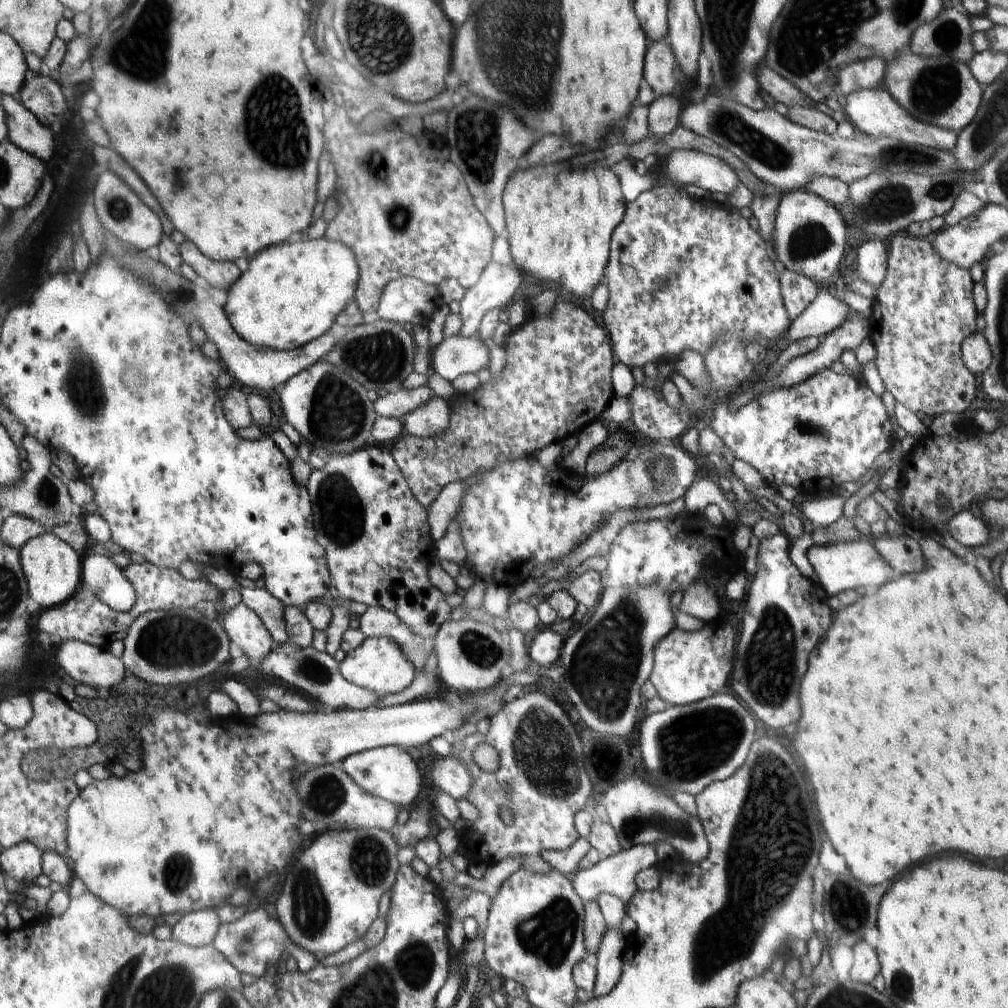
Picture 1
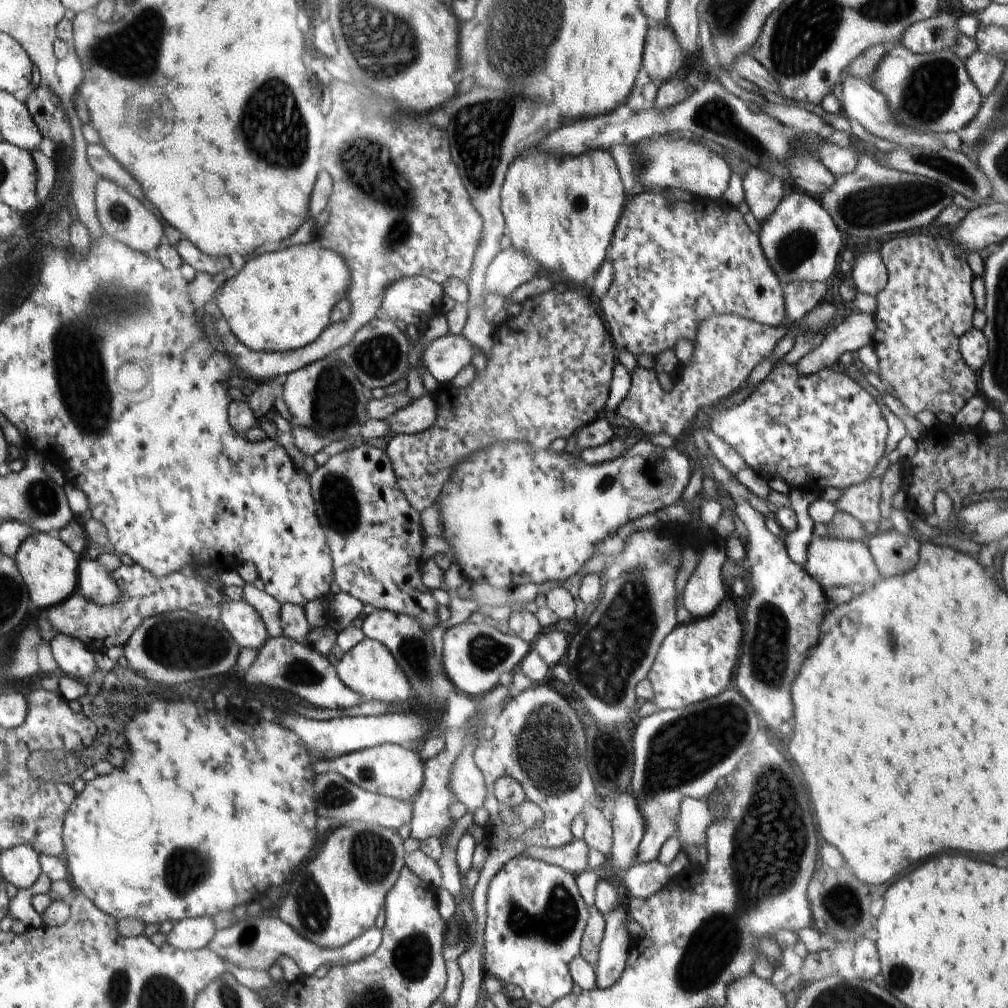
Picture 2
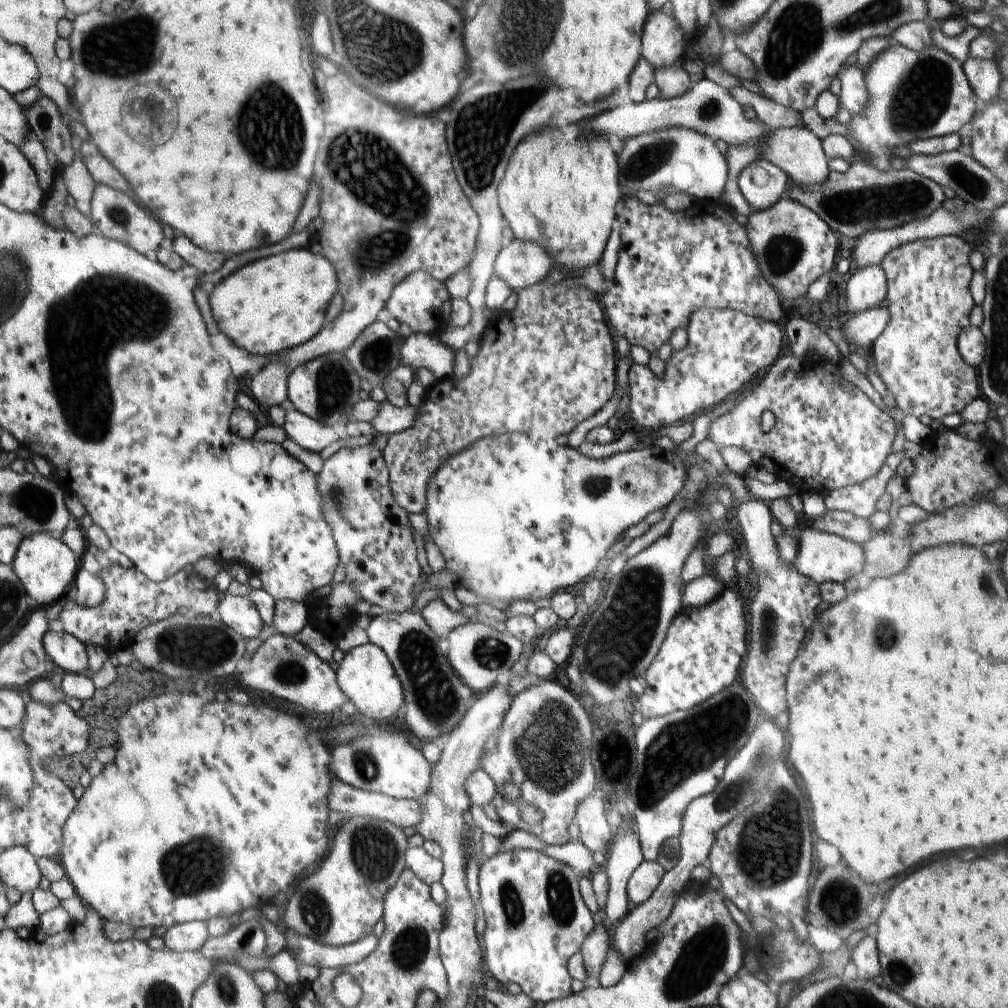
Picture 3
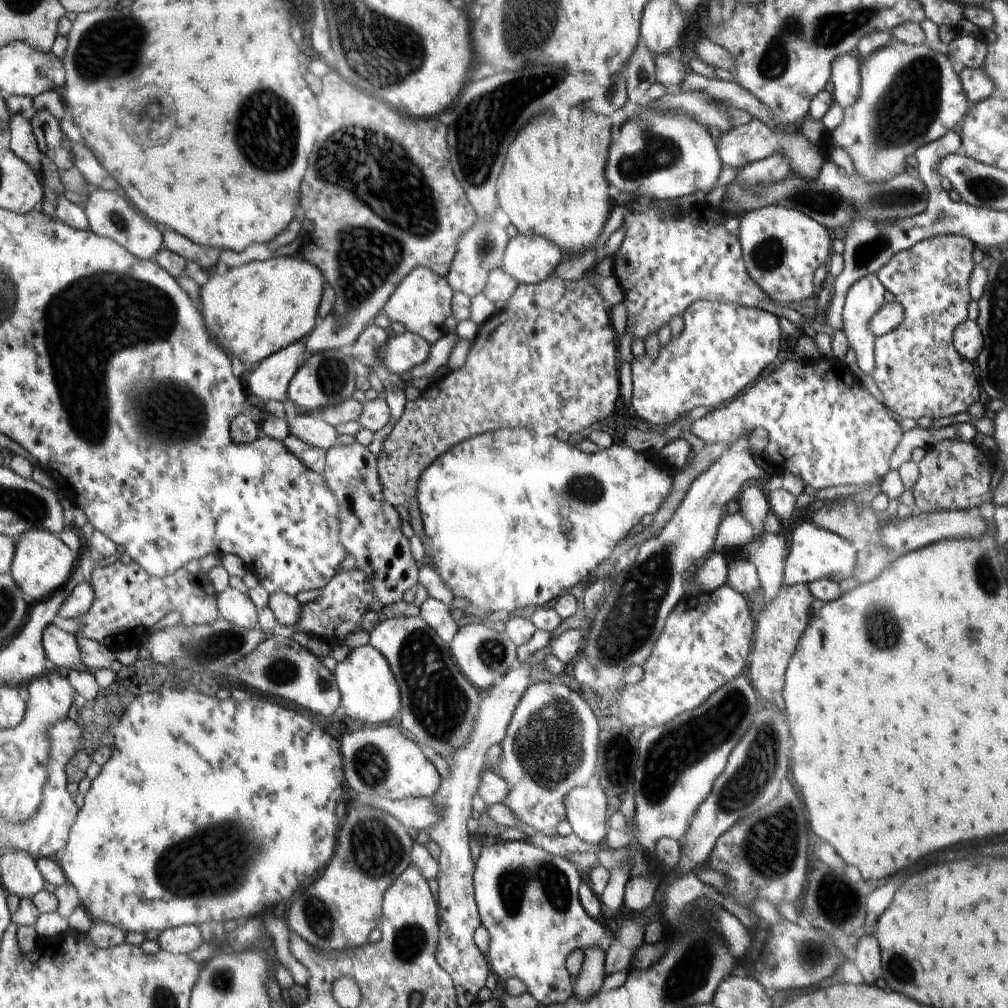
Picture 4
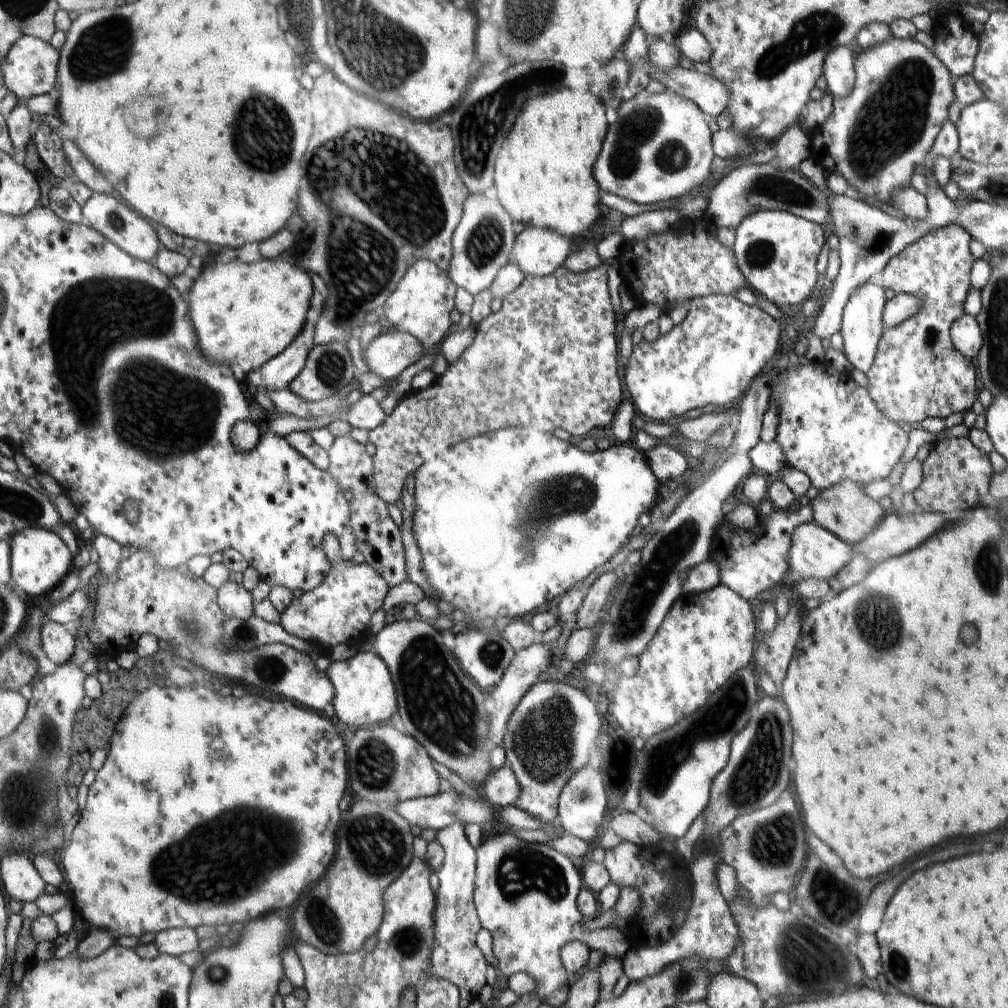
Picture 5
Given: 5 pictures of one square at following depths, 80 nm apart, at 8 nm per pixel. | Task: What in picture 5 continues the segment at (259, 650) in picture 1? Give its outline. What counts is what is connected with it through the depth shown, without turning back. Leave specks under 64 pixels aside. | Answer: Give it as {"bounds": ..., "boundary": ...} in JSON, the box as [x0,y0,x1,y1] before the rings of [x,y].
{"bounds":[218,579,254,620],"boundary":[[[230,579],[218,588],[218,600],[226,616],[230,619],[242,620],[254,615],[251,592],[246,590],[244,585]]]}

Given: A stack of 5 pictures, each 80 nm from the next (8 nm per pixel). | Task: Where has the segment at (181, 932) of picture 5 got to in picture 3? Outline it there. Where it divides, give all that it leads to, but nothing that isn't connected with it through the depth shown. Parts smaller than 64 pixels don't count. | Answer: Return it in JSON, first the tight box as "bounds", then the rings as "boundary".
{"bounds":[162,921,210,952],"boundary":[[[191,921],[168,928],[162,937],[165,947],[173,952],[200,951],[210,937],[207,922]]]}

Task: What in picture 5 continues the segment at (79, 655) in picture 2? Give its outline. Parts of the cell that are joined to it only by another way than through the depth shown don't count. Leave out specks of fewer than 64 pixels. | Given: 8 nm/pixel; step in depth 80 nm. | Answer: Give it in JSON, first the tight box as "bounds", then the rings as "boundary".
{"bounds":[41,620,77,666],"boundary":[[[45,620],[41,626],[41,646],[57,666],[68,663],[77,650],[77,639],[62,623]]]}

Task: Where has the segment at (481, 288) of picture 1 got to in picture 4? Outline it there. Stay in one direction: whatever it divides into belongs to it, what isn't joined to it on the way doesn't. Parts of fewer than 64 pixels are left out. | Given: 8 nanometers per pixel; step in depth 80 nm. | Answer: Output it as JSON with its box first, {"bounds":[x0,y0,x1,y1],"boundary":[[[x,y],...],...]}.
{"bounds":[500,233,564,284],"boundary":[[[520,233],[509,240],[500,269],[508,271],[507,274],[519,283],[536,284],[554,273],[556,266],[564,258],[562,251],[553,240],[545,236],[539,234],[523,235]]]}

